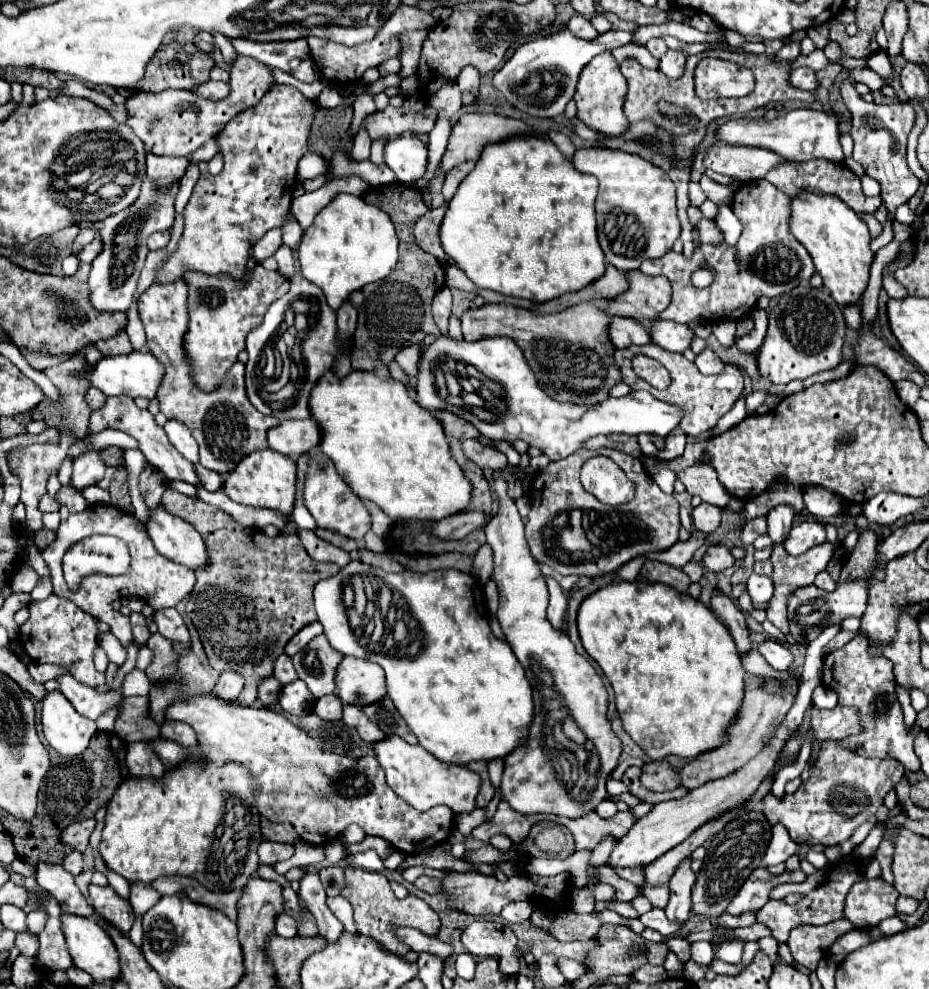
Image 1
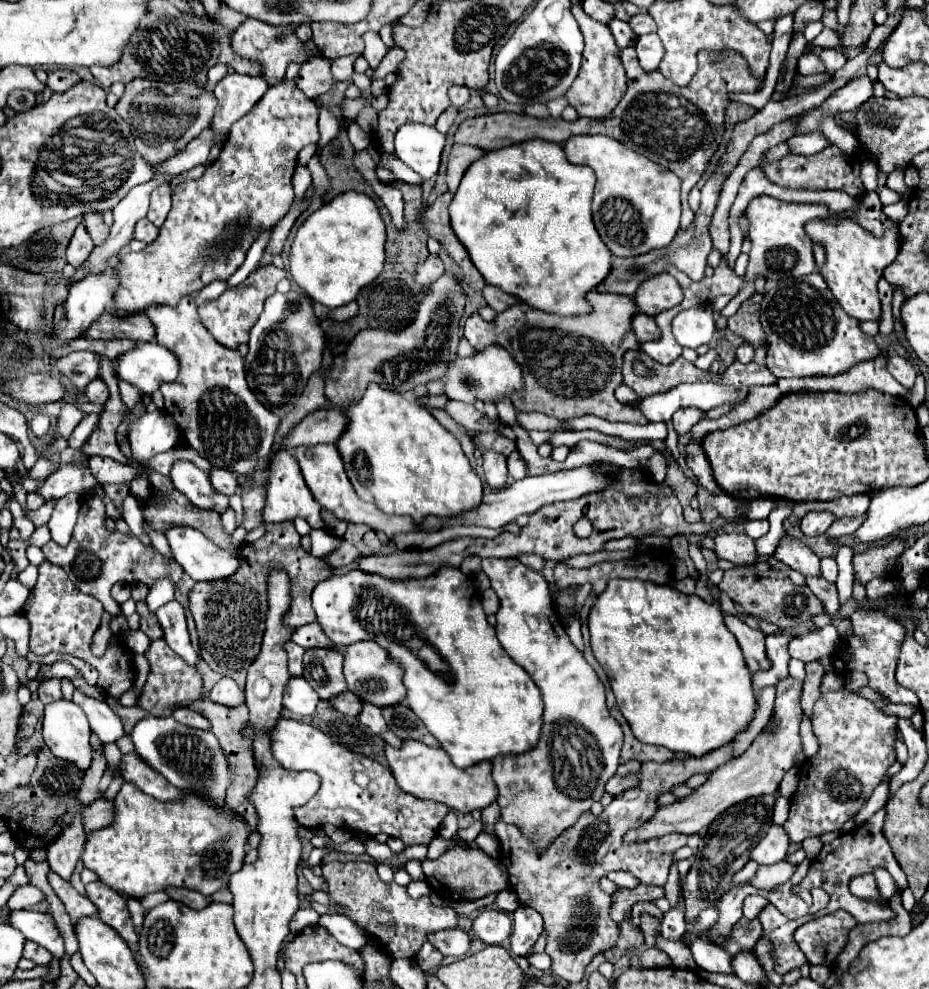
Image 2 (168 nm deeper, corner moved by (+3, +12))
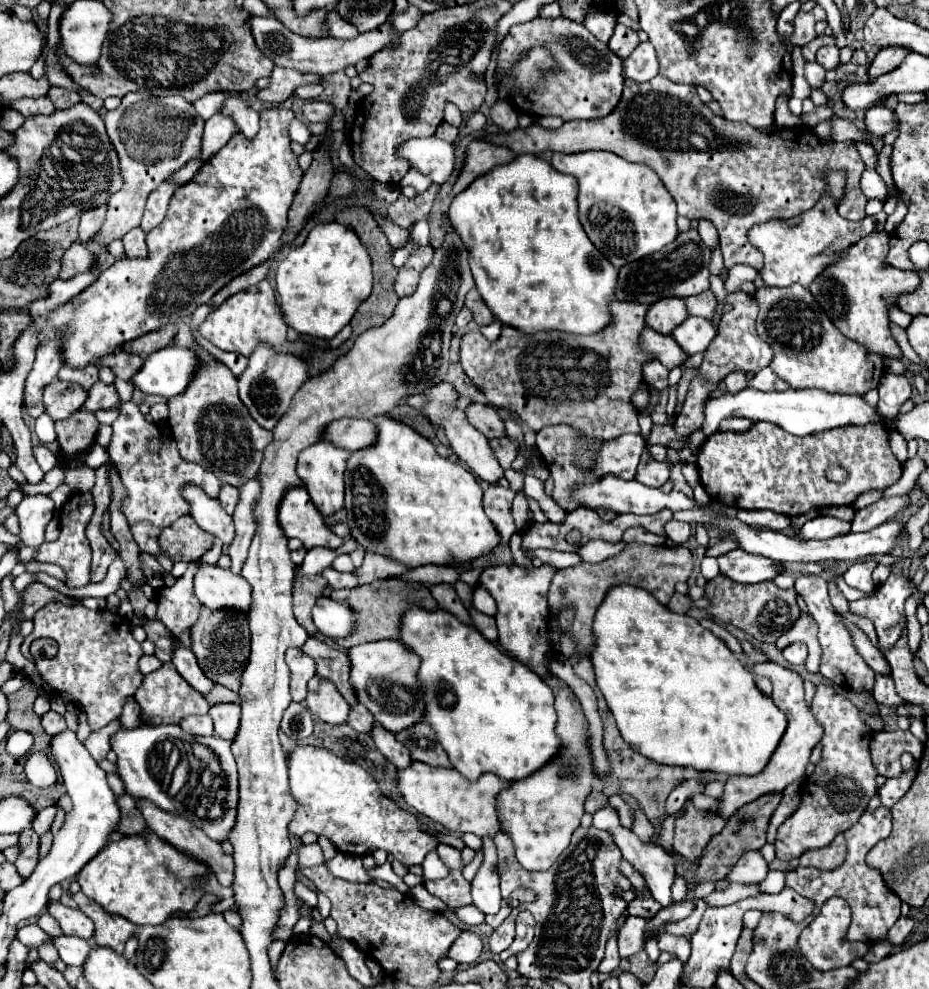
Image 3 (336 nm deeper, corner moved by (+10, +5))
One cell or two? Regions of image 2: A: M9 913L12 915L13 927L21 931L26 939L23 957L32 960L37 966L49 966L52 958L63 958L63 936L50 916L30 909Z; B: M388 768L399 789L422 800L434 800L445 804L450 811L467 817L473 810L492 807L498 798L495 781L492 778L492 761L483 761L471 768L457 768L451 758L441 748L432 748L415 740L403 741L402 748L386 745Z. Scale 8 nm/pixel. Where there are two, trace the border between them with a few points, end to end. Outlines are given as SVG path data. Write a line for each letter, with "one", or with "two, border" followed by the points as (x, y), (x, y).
A: two, border (26, 940), (30, 939), (41, 945), (54, 957)
B: one

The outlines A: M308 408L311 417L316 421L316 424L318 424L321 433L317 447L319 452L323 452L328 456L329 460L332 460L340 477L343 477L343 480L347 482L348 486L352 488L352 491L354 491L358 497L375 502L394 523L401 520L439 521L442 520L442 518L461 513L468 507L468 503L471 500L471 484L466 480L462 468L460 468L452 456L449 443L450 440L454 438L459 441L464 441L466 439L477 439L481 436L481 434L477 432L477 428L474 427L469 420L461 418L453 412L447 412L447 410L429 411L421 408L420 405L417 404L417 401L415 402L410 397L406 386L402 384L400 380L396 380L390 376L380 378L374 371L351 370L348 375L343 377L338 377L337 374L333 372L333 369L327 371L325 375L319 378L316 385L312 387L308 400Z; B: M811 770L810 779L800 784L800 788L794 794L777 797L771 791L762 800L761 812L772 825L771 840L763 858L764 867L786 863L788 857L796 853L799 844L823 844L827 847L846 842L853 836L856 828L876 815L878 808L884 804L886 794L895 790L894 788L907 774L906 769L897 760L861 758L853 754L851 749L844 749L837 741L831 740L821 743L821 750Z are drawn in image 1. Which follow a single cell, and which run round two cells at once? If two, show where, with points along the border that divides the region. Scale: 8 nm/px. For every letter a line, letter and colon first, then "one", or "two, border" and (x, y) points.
A: two, border (431, 411), (441, 423), (443, 433), (449, 440)
B: two, border (772, 825), (780, 823), (798, 845)

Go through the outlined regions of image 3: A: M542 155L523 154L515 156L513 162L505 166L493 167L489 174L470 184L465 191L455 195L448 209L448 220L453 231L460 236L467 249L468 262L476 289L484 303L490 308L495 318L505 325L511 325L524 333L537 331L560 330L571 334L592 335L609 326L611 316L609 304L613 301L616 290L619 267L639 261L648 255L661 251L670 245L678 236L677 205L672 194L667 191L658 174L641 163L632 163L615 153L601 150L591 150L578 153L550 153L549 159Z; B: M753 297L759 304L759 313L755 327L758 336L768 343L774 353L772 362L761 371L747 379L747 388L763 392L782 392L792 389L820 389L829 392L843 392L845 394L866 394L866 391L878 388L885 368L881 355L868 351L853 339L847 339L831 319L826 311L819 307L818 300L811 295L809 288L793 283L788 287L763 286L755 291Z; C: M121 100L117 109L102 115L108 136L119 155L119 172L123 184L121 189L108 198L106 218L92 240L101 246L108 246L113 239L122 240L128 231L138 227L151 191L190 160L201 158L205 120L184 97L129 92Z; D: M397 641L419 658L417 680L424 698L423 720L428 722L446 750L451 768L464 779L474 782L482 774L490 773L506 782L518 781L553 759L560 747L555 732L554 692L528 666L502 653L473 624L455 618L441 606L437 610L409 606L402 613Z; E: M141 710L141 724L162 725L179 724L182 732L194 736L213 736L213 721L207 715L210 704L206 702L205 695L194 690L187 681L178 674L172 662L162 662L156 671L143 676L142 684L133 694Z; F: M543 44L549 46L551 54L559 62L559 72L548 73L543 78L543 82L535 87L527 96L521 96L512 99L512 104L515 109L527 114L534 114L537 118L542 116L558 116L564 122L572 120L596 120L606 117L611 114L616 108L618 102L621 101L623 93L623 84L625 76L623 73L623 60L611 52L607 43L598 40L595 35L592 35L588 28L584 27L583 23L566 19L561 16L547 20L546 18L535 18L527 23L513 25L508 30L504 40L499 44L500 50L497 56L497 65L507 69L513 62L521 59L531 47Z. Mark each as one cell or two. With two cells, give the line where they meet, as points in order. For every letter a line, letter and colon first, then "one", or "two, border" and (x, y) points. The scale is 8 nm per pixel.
A: two, border (549, 158), (555, 170), (574, 178), (578, 185), (578, 222), (595, 248), (618, 268)
B: two, border (769, 365), (769, 368), (789, 387)
C: one
D: one
E: two, border (206, 714), (187, 715), (179, 724)
F: one

